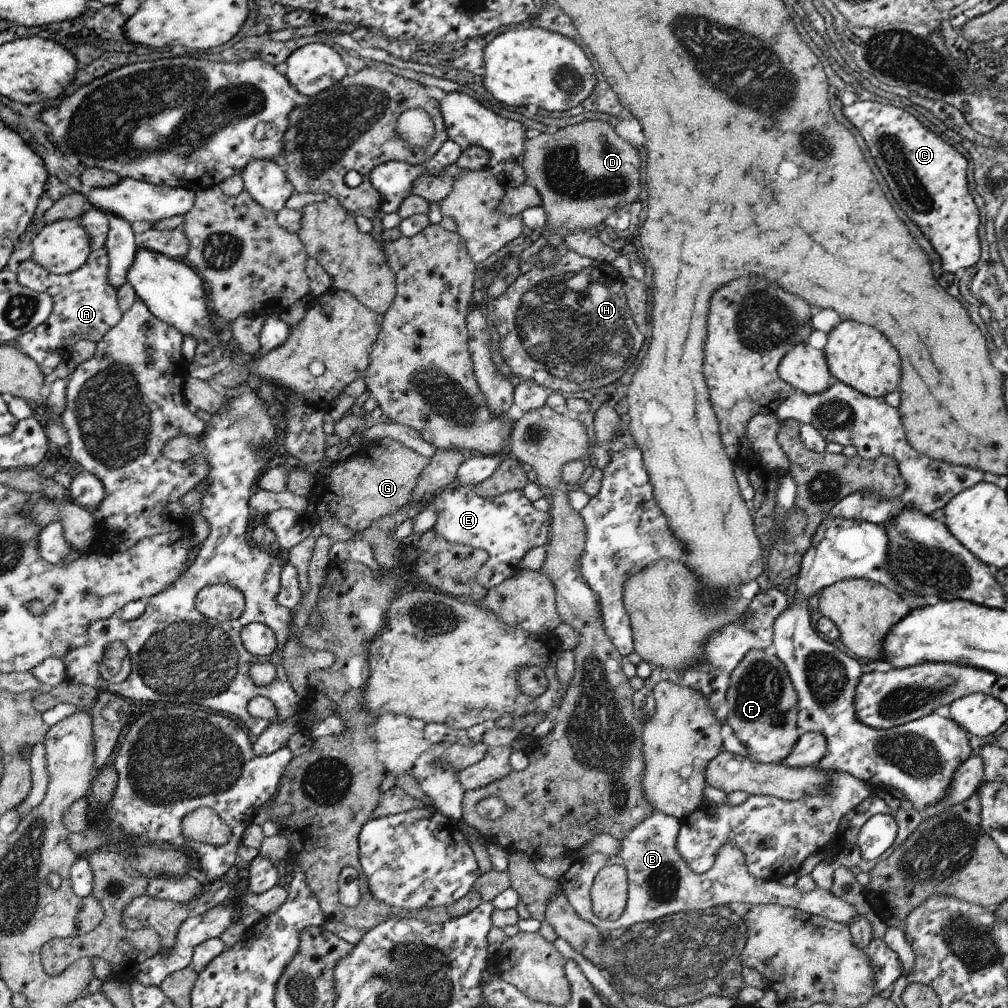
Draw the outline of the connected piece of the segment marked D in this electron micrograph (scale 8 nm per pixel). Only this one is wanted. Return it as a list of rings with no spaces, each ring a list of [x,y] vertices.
[[[586,120],[526,139],[522,166],[541,197],[546,212],[544,228],[551,232],[603,227],[610,214],[629,208],[640,194],[642,160],[638,152],[618,136],[614,127],[600,120]]]

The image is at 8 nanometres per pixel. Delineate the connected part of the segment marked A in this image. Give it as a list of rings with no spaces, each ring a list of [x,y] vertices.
[[[106,248],[92,251],[87,263],[68,275],[56,275],[42,268],[34,260],[26,260],[18,266],[18,284],[48,294],[54,302],[50,317],[34,330],[22,336],[16,346],[22,354],[30,356],[40,367],[53,370],[62,362],[71,360],[75,344],[80,340],[100,342],[123,318],[118,304],[117,290],[108,280],[111,258]]]

